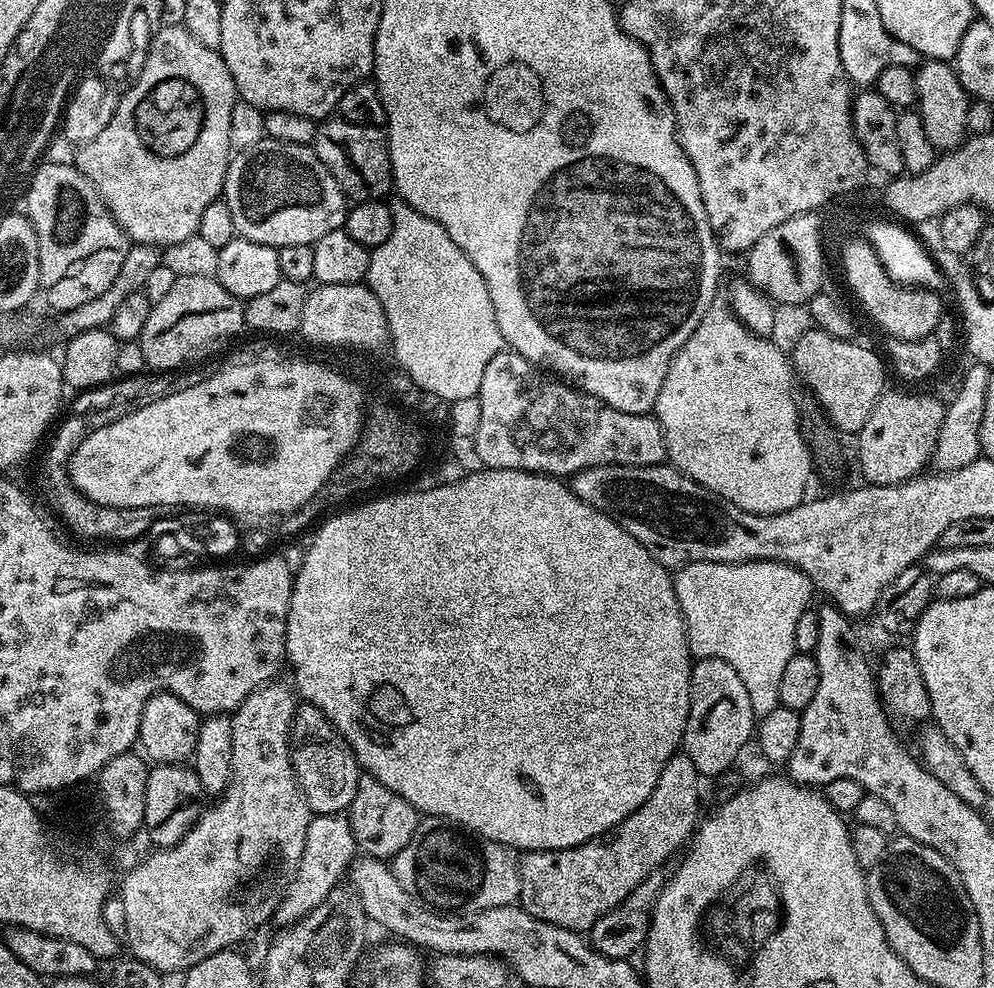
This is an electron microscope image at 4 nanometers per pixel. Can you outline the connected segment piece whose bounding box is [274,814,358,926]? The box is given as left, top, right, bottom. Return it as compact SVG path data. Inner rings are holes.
M313 815L310 826L306 830L306 850L302 850L302 862L298 862L298 870L294 874L292 881L288 884L288 889L284 891L284 896L278 902L274 917L275 923L280 923L280 926L297 924L303 916L310 914L310 910L314 910L318 907L318 905L338 887L342 877L347 873L352 861L357 859L357 856L358 849L356 847L356 839L352 833L352 827L348 824L347 819L345 819L343 815Z

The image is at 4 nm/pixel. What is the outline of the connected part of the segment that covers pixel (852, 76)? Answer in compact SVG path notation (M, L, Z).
M846 2L842 6L842 22L838 30L838 50L842 54L842 66L846 70L849 81L856 86L875 85L876 79L895 64L919 65L922 57L914 46L899 44L882 26L882 14L878 14L875 2L868 4L852 4Z

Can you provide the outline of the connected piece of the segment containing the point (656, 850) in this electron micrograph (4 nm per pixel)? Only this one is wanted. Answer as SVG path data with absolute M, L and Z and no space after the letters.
M677 754L662 766L662 774L658 778L658 786L634 810L634 814L627 816L618 826L614 826L609 832L597 836L595 840L587 840L573 848L559 848L558 850L546 850L545 852L524 852L520 856L520 898L519 905L534 918L542 922L550 922L554 926L562 926L571 932L587 933L589 928L598 922L614 906L618 906L652 872L663 869L664 863L689 843L690 837L698 827L701 819L700 812L700 772L690 762L690 758L683 754Z

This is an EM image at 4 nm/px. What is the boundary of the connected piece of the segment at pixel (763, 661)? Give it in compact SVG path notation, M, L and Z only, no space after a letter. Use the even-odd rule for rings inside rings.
M747 560L741 564L694 562L675 569L672 585L684 619L689 653L702 660L722 658L722 662L730 662L730 666L738 670L746 686L746 694L750 694L750 706L754 706L757 718L779 708L778 689L786 670L786 662L797 655L794 629L798 618L809 611L811 604L808 603L814 597L812 583L808 581L806 574L776 560Z

